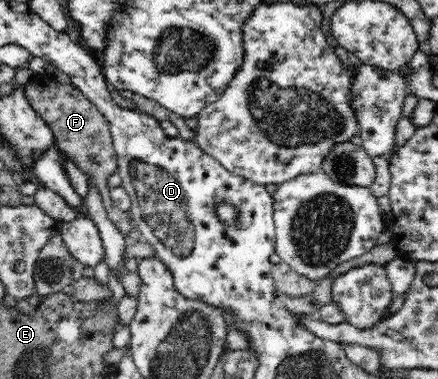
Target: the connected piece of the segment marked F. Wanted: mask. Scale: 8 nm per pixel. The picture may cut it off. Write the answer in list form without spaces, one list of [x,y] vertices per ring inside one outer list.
[[[54,78],[48,80],[46,84],[25,85],[25,95],[32,109],[51,128],[54,134],[55,147],[76,164],[76,167],[92,181],[92,185],[100,193],[108,219],[124,235],[126,242],[131,243],[128,233],[130,230],[137,230],[136,225],[131,225],[131,212],[116,208],[112,204],[112,197],[110,197],[109,177],[117,173],[118,161],[113,148],[109,123],[102,112],[99,112],[92,101],[88,100],[81,90],[69,81],[63,83]]]

